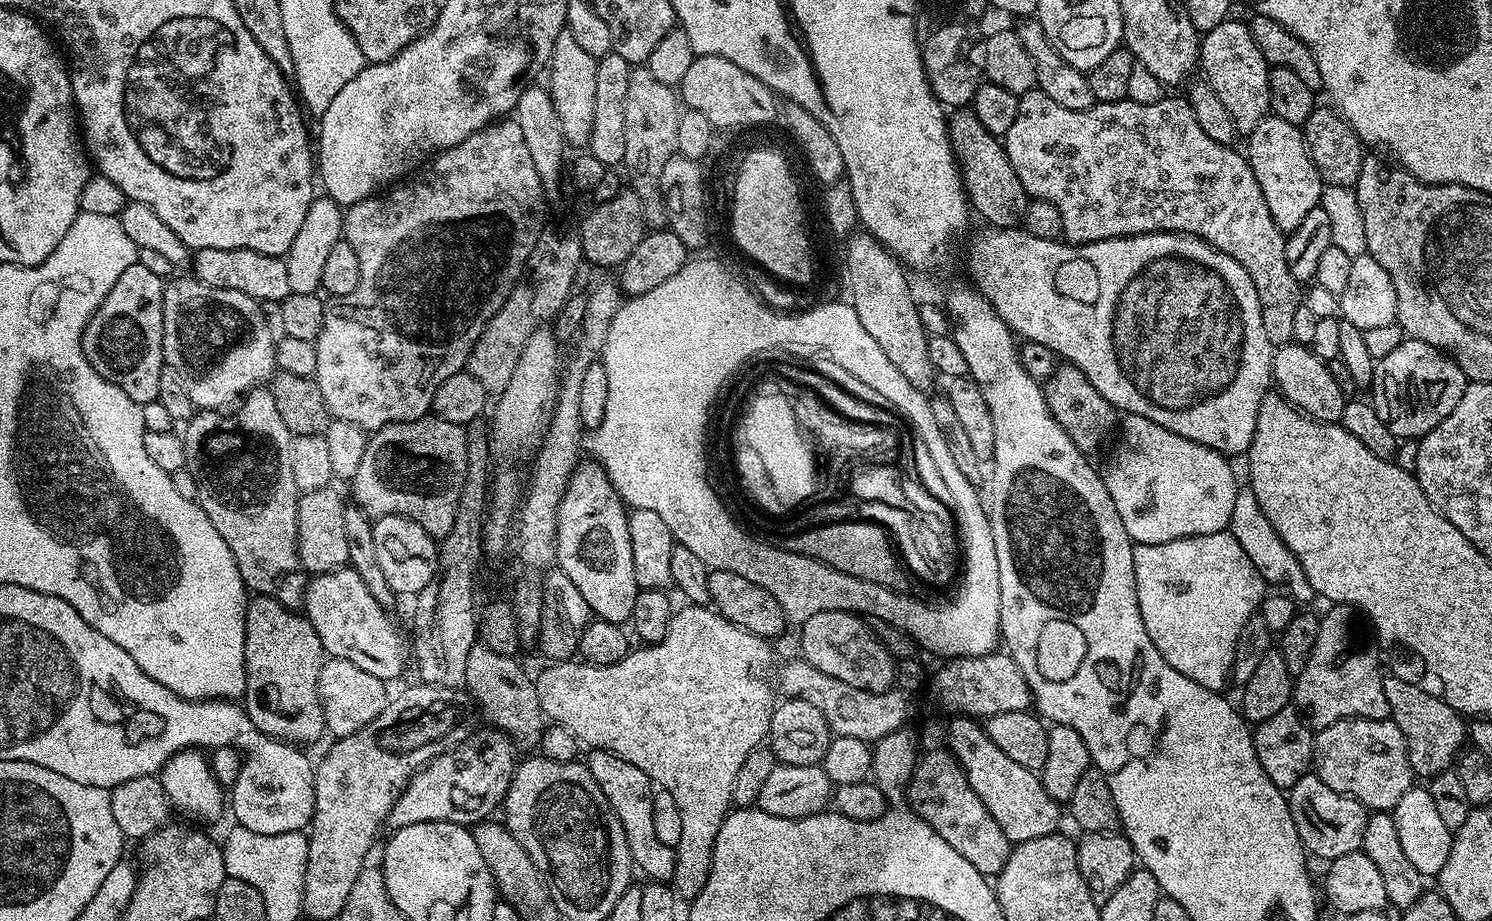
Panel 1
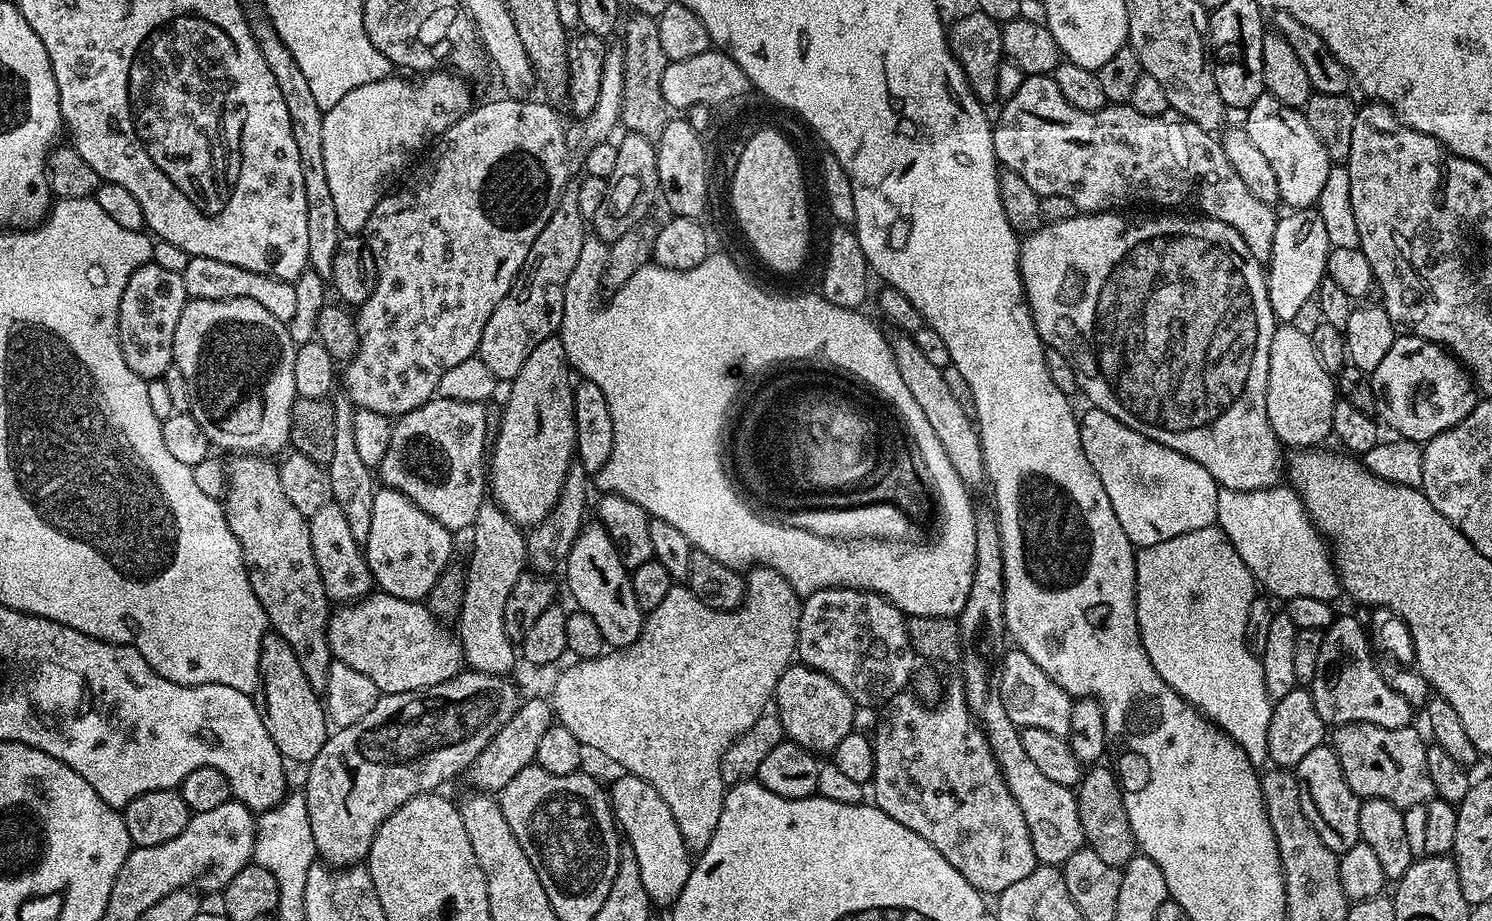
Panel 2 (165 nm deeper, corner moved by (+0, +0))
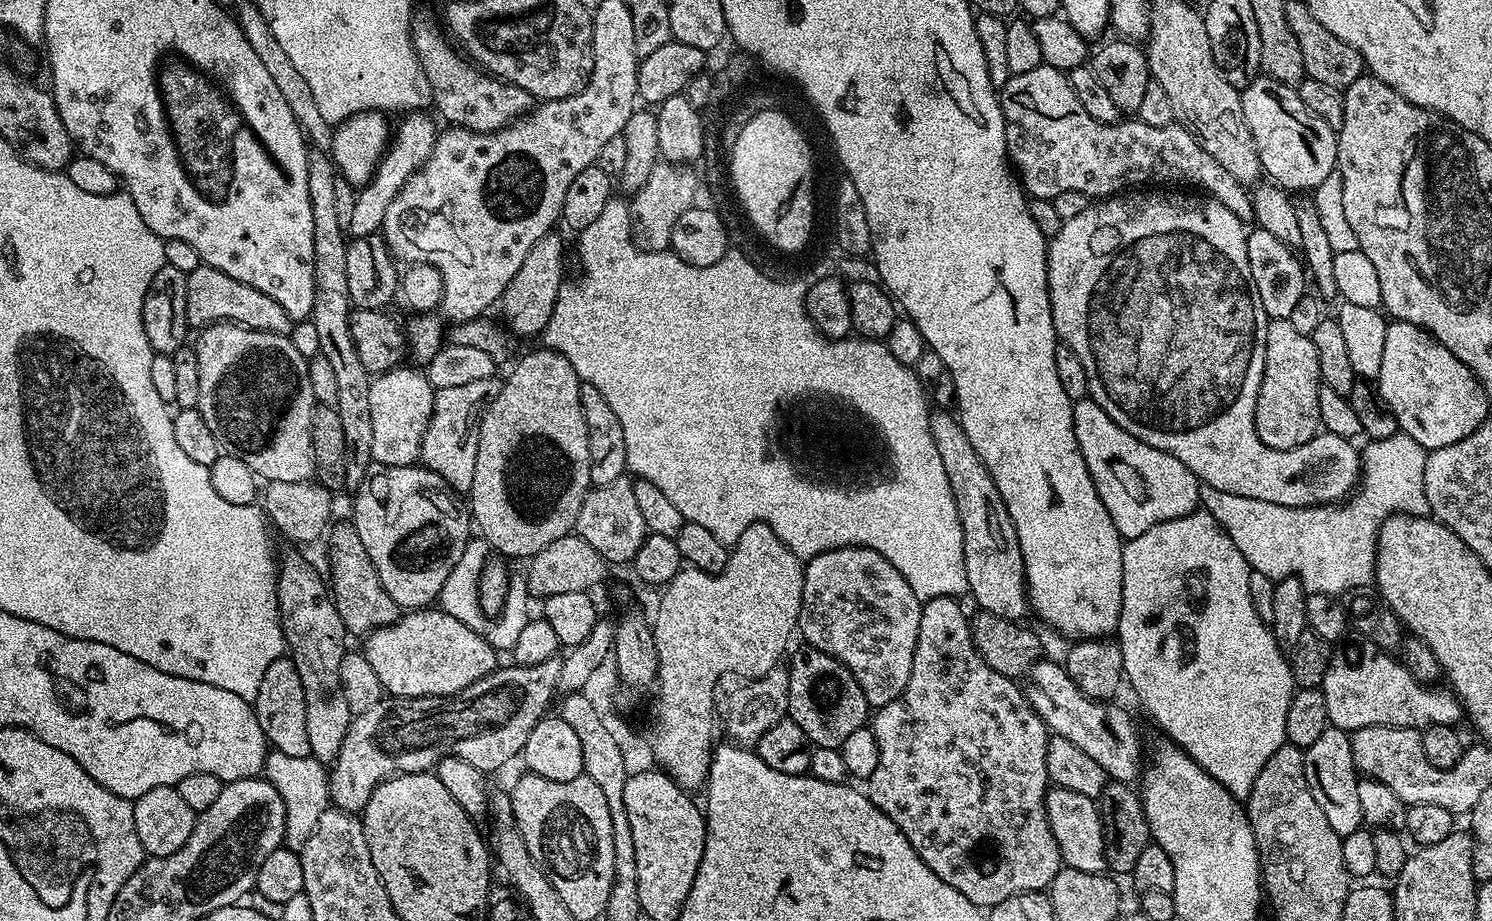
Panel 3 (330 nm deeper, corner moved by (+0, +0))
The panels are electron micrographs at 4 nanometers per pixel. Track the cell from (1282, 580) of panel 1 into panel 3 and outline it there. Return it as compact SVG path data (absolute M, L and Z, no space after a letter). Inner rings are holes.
M1402 431L1390 438L1368 440L1360 452L1360 482L1354 494L1343 502L1319 508L1278 506L1226 494L1226 490L1200 489L1200 504L1226 530L1230 542L1238 546L1248 567L1278 581L1297 576L1305 592L1330 594L1337 598L1351 588L1373 583L1376 574L1376 539L1380 527L1397 514L1428 516L1424 471L1428 452Z

